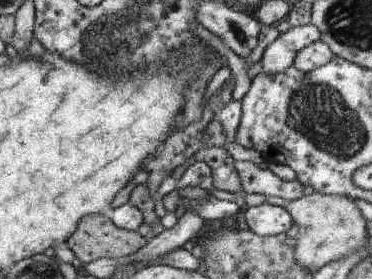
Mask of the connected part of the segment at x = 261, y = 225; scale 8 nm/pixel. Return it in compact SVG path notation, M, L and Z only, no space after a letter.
M264 202L258 206L249 206L245 211L245 223L260 236L274 236L289 231L294 221L285 208Z

